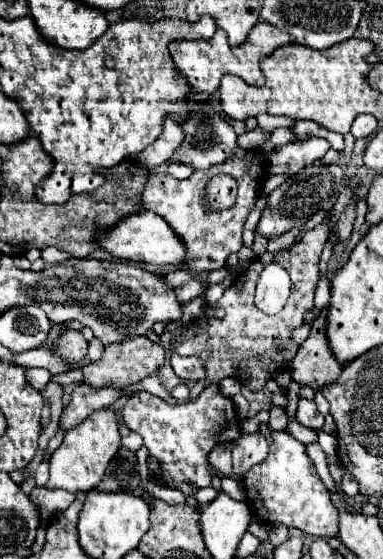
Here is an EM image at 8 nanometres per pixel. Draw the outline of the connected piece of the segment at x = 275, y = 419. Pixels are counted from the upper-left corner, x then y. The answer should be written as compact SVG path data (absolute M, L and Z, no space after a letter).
M270 406L268 410L270 414L270 426L276 428L276 430L286 430L286 424L288 424L288 416L286 416L286 410L282 406Z

